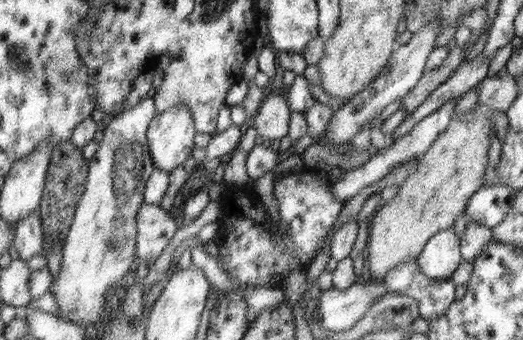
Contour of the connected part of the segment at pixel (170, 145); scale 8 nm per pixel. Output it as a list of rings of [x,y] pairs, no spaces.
[[[185,103],[159,112],[146,135],[154,168],[171,172],[183,164],[193,150],[194,113]]]

